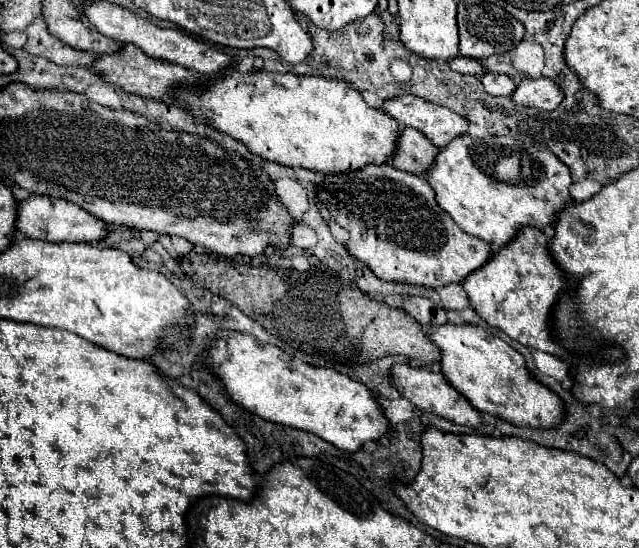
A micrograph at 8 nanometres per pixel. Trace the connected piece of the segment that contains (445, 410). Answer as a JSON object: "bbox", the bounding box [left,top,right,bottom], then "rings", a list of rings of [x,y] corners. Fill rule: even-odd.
{"bbox":[391,364,481,426],"rings":[[[393,364],[391,366],[391,378],[393,384],[397,386],[397,390],[419,410],[425,412],[433,412],[437,416],[443,416],[455,424],[463,424],[463,426],[479,426],[481,424],[481,414],[477,410],[473,410],[473,406],[455,390],[449,388],[447,380],[437,374],[437,372],[429,372],[425,368],[419,366],[409,366],[409,364]]]}

